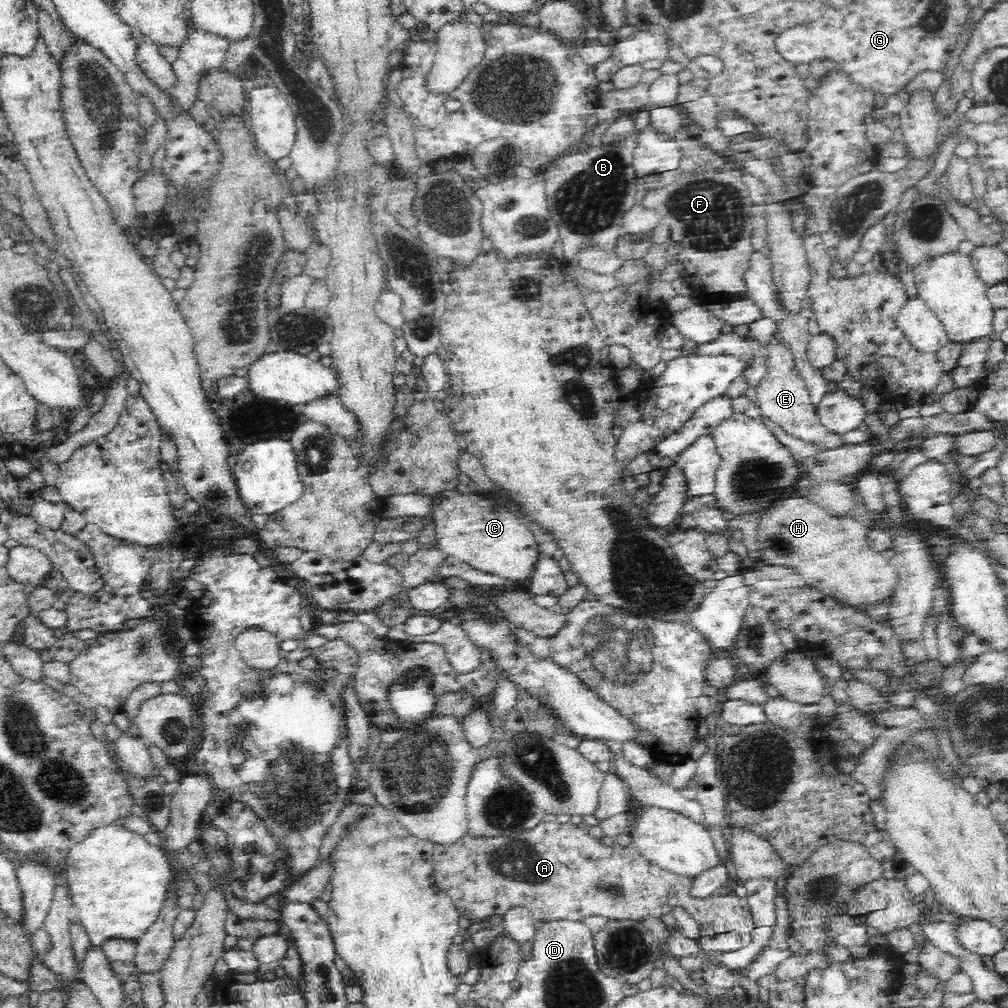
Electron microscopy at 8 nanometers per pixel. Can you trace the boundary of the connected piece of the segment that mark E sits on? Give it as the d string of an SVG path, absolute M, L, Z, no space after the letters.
M779 332L774 334L774 340L777 342L766 352L767 372L756 386L758 387L758 400L760 400L763 417L783 428L786 434L815 446L819 452L842 448L845 444L842 435L836 435L822 425L805 382L793 367L792 355L780 340Z

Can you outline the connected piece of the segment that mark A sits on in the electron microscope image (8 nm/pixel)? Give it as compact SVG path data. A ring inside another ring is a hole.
M570 821L566 824L542 822L536 829L524 831L520 836L510 834L508 837L474 839L466 835L450 847L434 845L432 860L438 889L450 897L459 915L471 924L488 921L490 916L504 917L506 912L518 907L525 908L536 920L546 923L554 920L582 921L588 916L640 923L654 918L661 920L662 916L674 914L676 908L682 908L700 926L710 926L714 934L734 932L746 924L752 924L752 911L748 908L746 897L740 898L736 894L707 898L693 896L693 876L682 876L660 868L646 860L634 844L605 846L589 835L587 828L578 828Z

